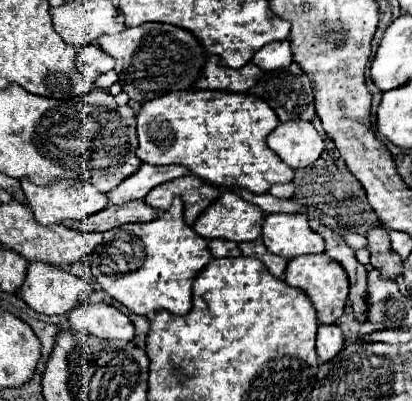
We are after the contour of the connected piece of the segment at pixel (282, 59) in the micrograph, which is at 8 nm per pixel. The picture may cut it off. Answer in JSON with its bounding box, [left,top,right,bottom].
[252,42,292,72]

